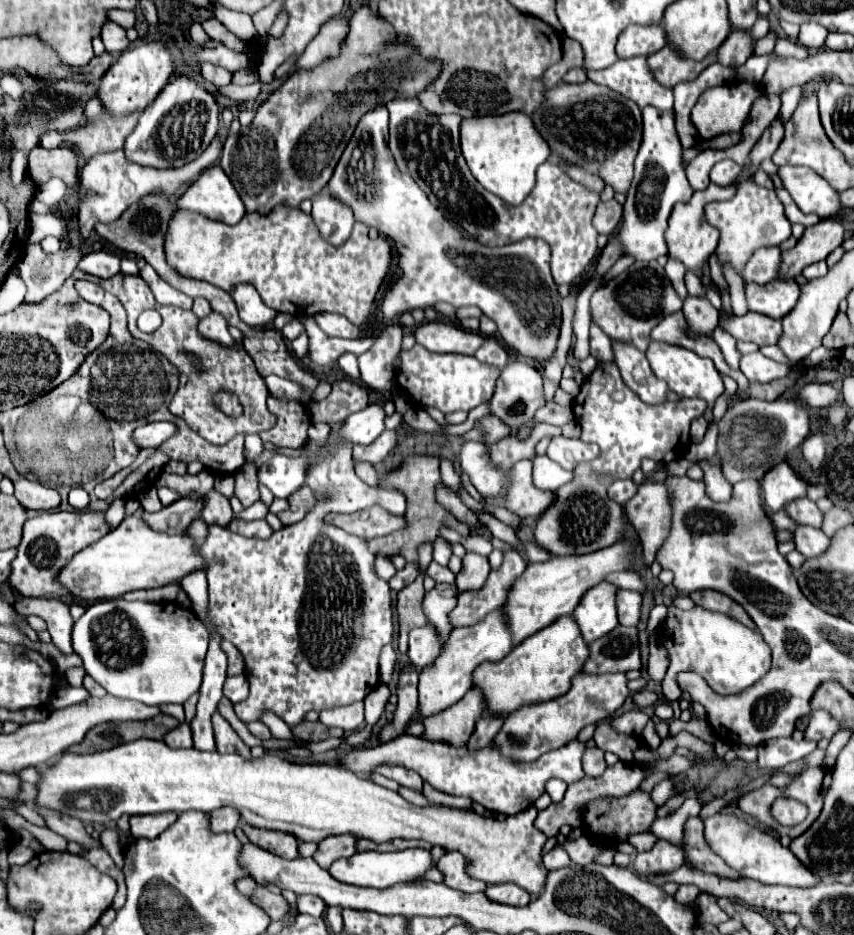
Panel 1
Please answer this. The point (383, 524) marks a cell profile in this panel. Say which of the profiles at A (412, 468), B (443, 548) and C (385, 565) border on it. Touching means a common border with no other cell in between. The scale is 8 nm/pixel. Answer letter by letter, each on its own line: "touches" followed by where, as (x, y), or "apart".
A: touches (393, 531)
B: apart
C: apart

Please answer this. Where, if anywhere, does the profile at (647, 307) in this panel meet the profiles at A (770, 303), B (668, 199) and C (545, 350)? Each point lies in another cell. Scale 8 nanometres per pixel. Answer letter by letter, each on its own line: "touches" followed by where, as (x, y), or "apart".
A: apart
B: touches (646, 260)
C: apart

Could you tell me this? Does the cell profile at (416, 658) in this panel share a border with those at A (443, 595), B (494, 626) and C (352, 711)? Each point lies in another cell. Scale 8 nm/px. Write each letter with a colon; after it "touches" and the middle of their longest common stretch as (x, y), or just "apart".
A: touches (436, 633)
B: touches (432, 662)
C: apart

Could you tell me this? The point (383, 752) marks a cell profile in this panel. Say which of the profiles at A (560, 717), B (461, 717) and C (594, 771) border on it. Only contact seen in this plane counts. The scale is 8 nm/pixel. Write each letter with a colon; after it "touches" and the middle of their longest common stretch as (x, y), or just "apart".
A: touches (533, 759)
B: touches (442, 740)
C: touches (582, 760)

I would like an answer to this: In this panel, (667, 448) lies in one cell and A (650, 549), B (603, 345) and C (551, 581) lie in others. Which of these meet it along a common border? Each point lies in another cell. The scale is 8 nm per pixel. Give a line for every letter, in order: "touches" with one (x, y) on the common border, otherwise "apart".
A: touches (625, 514)
B: touches (606, 362)
C: touches (589, 553)

